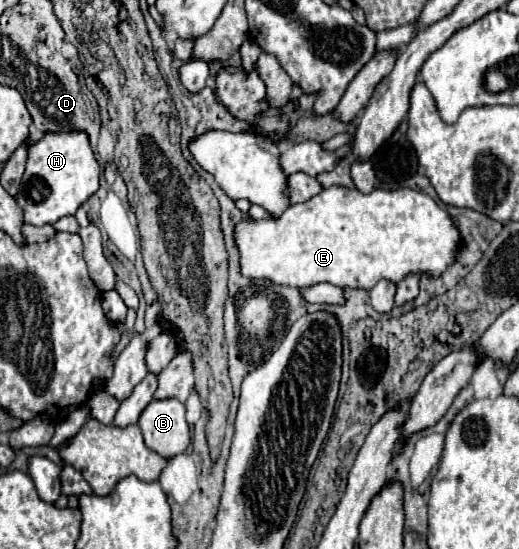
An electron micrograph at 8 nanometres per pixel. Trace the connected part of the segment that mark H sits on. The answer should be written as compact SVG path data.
M84 132L46 134L40 142L28 144L28 164L20 182L16 202L24 210L24 220L32 226L54 224L64 216L74 216L100 182L100 166Z

